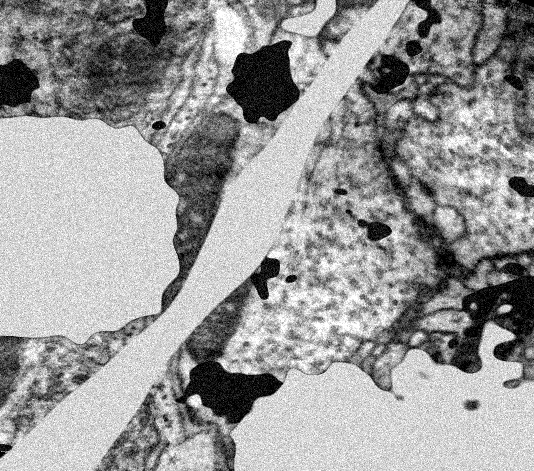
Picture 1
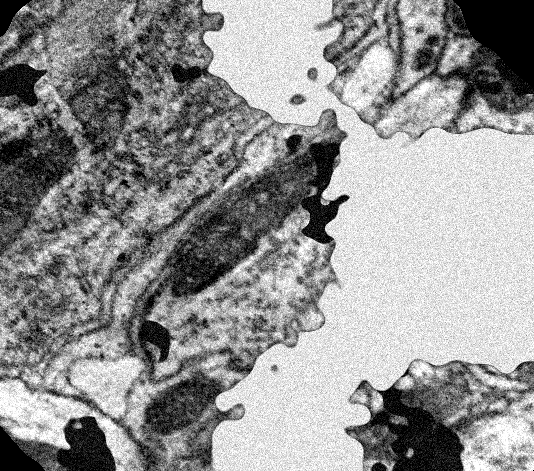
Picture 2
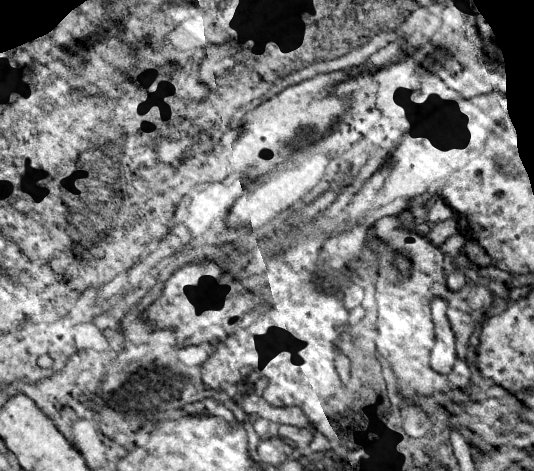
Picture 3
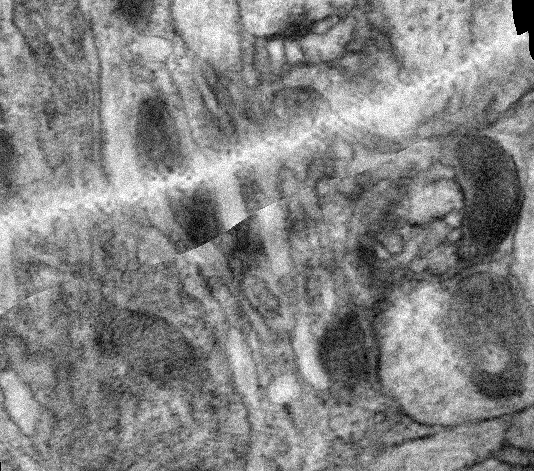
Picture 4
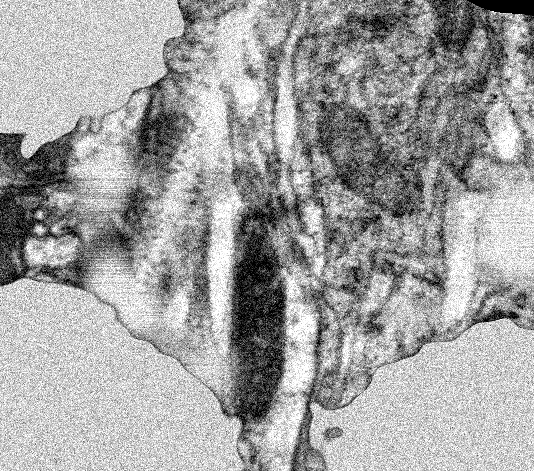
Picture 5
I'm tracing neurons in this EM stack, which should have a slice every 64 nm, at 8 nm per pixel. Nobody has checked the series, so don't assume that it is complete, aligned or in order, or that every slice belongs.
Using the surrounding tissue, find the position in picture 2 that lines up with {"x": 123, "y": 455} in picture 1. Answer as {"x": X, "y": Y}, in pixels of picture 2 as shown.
{"x": 48, "y": 303}

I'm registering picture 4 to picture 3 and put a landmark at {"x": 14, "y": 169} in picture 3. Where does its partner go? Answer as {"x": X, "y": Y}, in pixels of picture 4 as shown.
{"x": 93, "y": 409}

